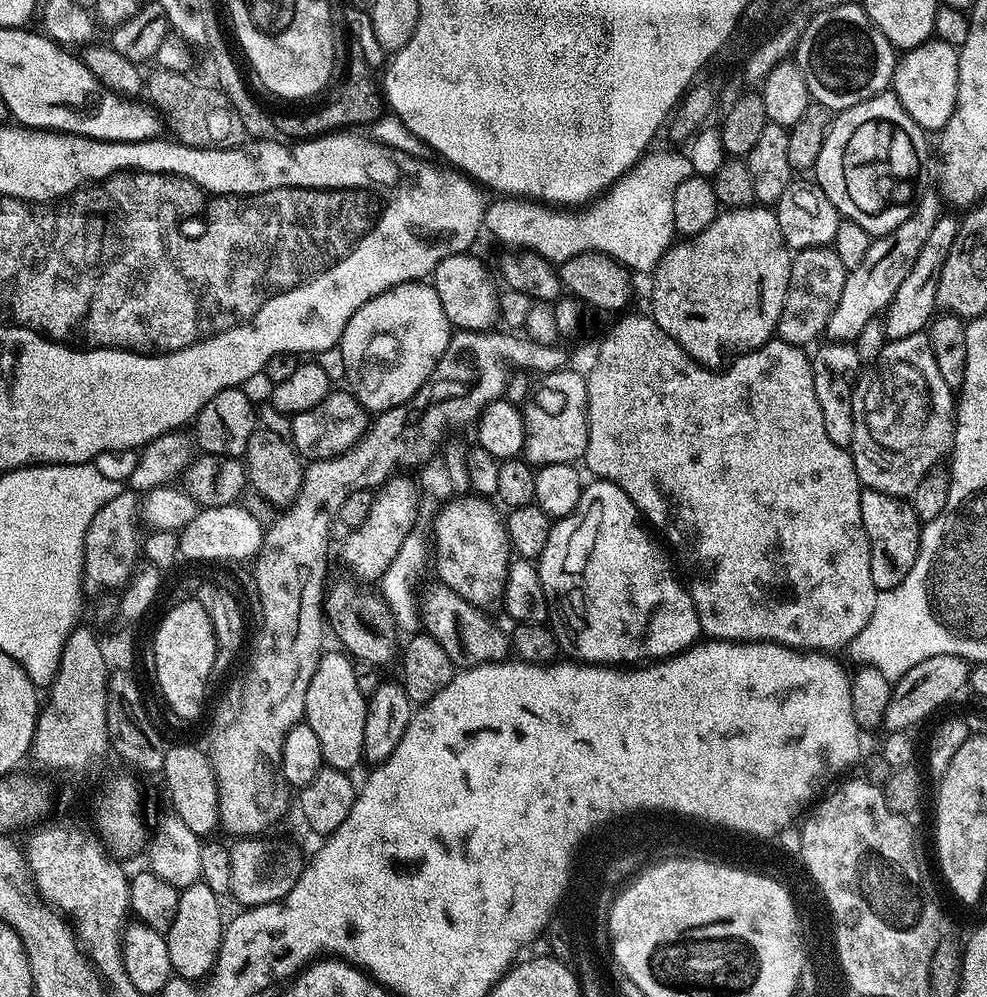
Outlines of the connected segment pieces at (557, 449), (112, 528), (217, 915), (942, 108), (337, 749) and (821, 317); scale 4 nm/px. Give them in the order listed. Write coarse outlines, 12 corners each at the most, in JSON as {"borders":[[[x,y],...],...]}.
{"borders":[[[539,377],[522,405],[529,464],[579,461],[588,381]],[[141,497],[110,498],[84,539],[84,585],[112,594],[142,560]],[[203,882],[180,889],[166,933],[172,971],[203,981],[226,916]],[[935,38],[896,61],[891,91],[925,130],[956,109],[959,51]],[[325,651],[303,723],[324,764],[361,767],[368,700],[354,663]],[[835,247],[799,249],[775,335],[815,345],[849,271]]]}

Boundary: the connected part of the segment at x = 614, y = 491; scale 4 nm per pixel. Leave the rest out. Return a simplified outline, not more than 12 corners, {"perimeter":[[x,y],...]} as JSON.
{"perimeter":[[585,483],[535,561],[560,652],[666,660],[702,636],[628,495]]}

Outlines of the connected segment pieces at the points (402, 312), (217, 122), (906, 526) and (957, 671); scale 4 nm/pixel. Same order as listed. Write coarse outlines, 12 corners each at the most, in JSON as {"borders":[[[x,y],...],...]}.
{"borders":[[[431,283],[370,298],[338,345],[369,413],[402,406],[453,331]],[[153,71],[147,103],[176,143],[238,148],[242,118],[219,87]],[[860,493],[877,593],[910,574],[922,522],[907,499]],[[935,655],[895,681],[883,727],[909,731],[969,683],[969,661]]]}

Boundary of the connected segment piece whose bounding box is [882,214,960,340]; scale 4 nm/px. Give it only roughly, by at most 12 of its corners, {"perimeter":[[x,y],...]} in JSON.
{"perimeter":[[960,220],[934,222],[906,282],[883,313],[888,340],[937,315],[942,266]]}

